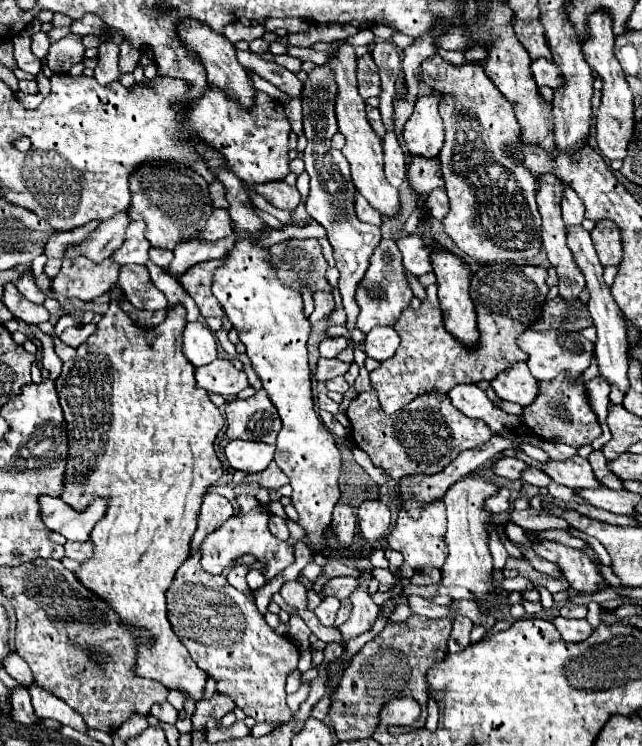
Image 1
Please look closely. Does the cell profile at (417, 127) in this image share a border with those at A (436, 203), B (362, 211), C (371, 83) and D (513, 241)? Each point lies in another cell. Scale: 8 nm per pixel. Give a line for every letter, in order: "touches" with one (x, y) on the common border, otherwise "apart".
A: apart
B: apart
C: apart
D: touches (441, 120)

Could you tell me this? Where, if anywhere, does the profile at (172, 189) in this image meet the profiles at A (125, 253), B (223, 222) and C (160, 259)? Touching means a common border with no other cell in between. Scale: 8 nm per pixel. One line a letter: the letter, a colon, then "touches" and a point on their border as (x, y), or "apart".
A: touches (145, 230)
B: touches (204, 226)
C: touches (161, 248)

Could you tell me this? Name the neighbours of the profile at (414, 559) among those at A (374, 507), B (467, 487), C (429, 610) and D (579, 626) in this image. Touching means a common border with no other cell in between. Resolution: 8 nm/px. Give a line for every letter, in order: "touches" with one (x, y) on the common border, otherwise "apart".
A: touches (389, 531)
B: touches (445, 533)
C: apart
D: apart

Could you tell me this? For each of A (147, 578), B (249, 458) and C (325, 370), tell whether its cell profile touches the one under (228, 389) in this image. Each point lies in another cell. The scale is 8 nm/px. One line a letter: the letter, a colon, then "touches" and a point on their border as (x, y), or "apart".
A: touches (198, 386)
B: apart
C: apart

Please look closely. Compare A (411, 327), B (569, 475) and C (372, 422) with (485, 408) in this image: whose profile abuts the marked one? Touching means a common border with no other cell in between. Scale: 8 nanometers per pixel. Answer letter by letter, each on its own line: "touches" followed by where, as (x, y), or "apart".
A: touches (460, 383)
B: apart
C: touches (469, 416)

